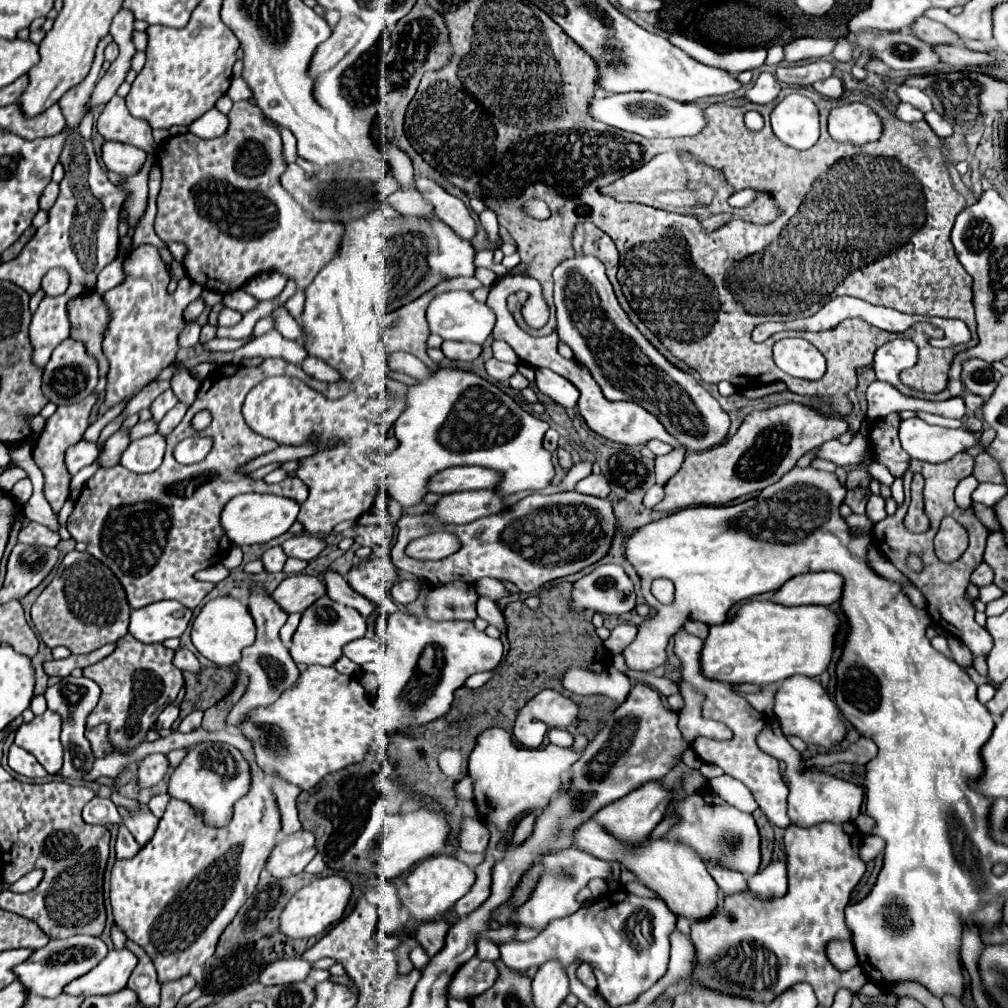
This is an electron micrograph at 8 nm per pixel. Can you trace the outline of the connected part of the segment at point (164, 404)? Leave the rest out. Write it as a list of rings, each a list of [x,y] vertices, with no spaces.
[[[164,391],[164,393],[160,393],[158,395],[158,399],[150,405],[150,411],[152,411],[152,419],[154,421],[160,421],[174,405],[178,403],[178,399],[176,399],[176,395],[172,393],[172,391]]]

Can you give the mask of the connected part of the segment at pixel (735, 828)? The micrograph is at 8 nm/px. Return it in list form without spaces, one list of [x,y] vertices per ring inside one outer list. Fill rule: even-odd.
[[[694,793],[682,801],[676,801],[674,803],[674,815],[680,817],[680,823],[666,835],[668,841],[672,843],[686,843],[694,849],[698,849],[698,853],[702,855],[704,861],[712,859],[714,863],[720,863],[724,867],[730,867],[730,869],[736,869],[740,871],[742,875],[754,875],[760,867],[760,835],[758,835],[758,827],[754,823],[754,817],[750,813],[742,813],[738,811],[736,807],[728,805],[726,801],[722,801],[716,793]]]

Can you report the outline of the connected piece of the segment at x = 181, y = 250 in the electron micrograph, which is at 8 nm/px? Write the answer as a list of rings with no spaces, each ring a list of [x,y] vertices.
[[[166,243],[166,247],[168,247],[168,251],[172,253],[174,261],[176,261],[180,267],[184,267],[184,255],[188,253],[186,247],[184,247],[184,243]]]

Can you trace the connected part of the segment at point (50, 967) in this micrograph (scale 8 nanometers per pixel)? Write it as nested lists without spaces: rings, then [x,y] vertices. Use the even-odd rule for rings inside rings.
[[[74,935],[68,939],[54,939],[50,941],[46,947],[40,947],[34,951],[34,955],[30,959],[26,959],[24,963],[20,963],[14,971],[20,979],[20,983],[24,983],[24,987],[28,989],[28,993],[34,995],[42,995],[42,997],[56,997],[64,991],[64,987],[86,975],[90,969],[94,969],[108,953],[106,943],[100,937],[88,937],[88,935]]]

